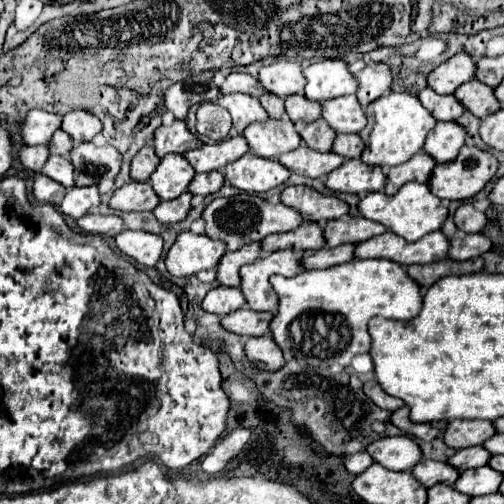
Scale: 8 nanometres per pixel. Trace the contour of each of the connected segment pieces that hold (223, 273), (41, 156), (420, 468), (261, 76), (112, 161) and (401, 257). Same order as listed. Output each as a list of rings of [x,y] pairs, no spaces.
[[[247,244],[235,252],[225,252],[223,258],[217,264],[217,280],[221,286],[235,288],[239,286],[239,268],[245,264],[251,264],[251,260],[257,260],[261,254],[261,244]]]
[[[23,146],[19,150],[19,162],[33,172],[41,170],[47,158],[49,158],[47,146]]]
[[[421,460],[413,468],[413,476],[419,480],[419,484],[423,484],[425,488],[431,488],[435,484],[447,484],[447,486],[451,486],[457,480],[459,472],[453,466],[449,466],[447,462]]]
[[[277,60],[269,66],[263,66],[257,74],[259,84],[263,84],[265,92],[275,94],[279,98],[291,96],[291,94],[301,94],[305,88],[305,76],[303,68],[299,62],[285,62]]]
[[[91,142],[71,148],[69,160],[75,168],[75,186],[95,186],[101,178],[115,180],[121,168],[121,154],[113,146],[95,146]]]
[[[439,230],[419,238],[413,244],[405,242],[401,236],[395,236],[393,232],[385,232],[371,240],[365,240],[363,244],[357,244],[355,258],[357,260],[385,258],[401,266],[411,266],[443,260],[447,258],[447,252],[449,252],[449,240]]]

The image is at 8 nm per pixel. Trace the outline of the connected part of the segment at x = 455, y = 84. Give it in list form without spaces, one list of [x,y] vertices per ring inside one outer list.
[[[455,54],[427,76],[427,86],[437,94],[453,94],[463,82],[475,78],[475,62],[469,54]]]

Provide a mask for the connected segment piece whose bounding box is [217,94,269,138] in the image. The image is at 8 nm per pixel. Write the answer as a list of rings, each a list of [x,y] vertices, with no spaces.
[[[227,94],[227,96],[219,96],[217,104],[223,106],[225,110],[229,110],[229,114],[233,118],[233,126],[231,126],[229,138],[239,136],[245,130],[245,126],[249,126],[251,122],[263,122],[263,120],[269,118],[255,96]]]

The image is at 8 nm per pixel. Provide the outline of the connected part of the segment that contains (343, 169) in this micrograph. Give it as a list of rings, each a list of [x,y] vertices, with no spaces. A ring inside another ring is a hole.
[[[359,158],[345,160],[337,170],[327,174],[325,188],[331,192],[349,192],[349,194],[367,194],[379,192],[385,188],[385,174],[381,168],[371,168]]]

